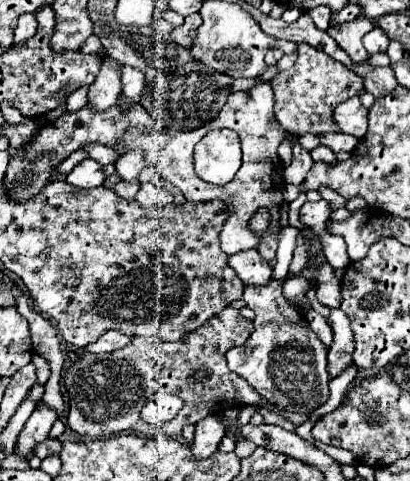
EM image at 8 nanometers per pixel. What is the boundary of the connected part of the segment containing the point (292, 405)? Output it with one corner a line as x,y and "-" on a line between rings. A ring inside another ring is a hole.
271,281
263,287
247,285
243,301
255,311
255,331
241,345
227,351
227,365
241,375
265,401
291,413
311,413
329,399
327,347
311,331
301,311
293,309
283,293
281,283

